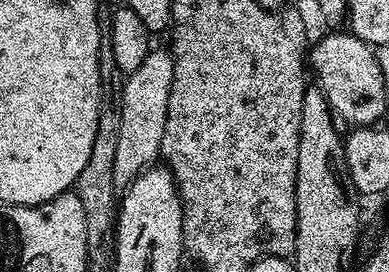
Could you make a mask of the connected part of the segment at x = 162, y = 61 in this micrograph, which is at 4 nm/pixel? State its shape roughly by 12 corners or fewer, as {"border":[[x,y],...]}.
{"border":[[168,49],[124,79],[114,184],[158,161],[173,79]]}

